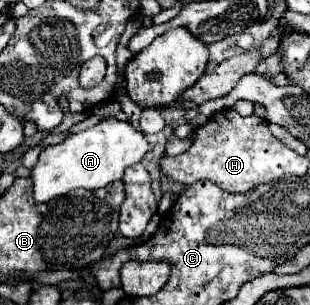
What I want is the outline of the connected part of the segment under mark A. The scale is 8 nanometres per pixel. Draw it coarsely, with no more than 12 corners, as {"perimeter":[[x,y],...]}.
{"perimeter":[[104,119],[32,169],[34,199],[100,189],[142,161],[130,121]]}

